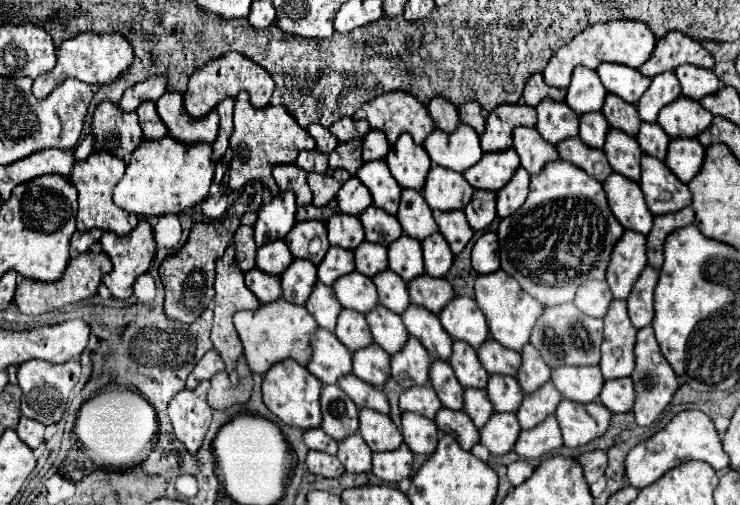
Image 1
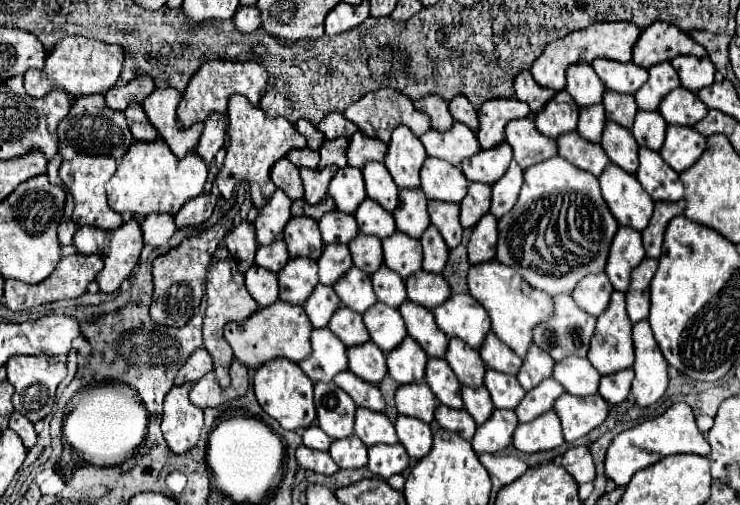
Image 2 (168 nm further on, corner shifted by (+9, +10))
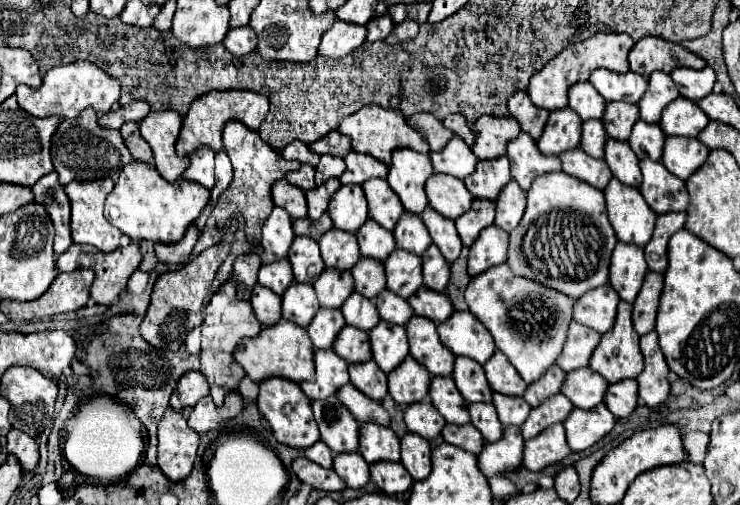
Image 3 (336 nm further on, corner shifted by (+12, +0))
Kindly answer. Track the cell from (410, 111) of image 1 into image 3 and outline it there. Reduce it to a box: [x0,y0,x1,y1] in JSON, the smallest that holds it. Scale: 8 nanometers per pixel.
[338,105,428,163]

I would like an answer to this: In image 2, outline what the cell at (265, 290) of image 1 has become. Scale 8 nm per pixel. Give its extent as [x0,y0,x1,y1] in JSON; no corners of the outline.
[245,265,279,305]

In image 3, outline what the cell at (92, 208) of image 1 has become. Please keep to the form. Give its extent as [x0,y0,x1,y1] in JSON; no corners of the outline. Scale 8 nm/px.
[64,179,120,253]

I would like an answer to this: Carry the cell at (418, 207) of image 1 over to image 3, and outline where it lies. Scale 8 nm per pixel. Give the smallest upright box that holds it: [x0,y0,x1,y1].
[394,211,432,255]

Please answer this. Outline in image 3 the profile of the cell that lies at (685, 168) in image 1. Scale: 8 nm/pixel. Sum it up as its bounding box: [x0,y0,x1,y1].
[662,137,708,179]

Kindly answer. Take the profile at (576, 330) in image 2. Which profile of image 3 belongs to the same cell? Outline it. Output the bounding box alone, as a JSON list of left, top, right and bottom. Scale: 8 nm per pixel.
[556,321,600,373]

